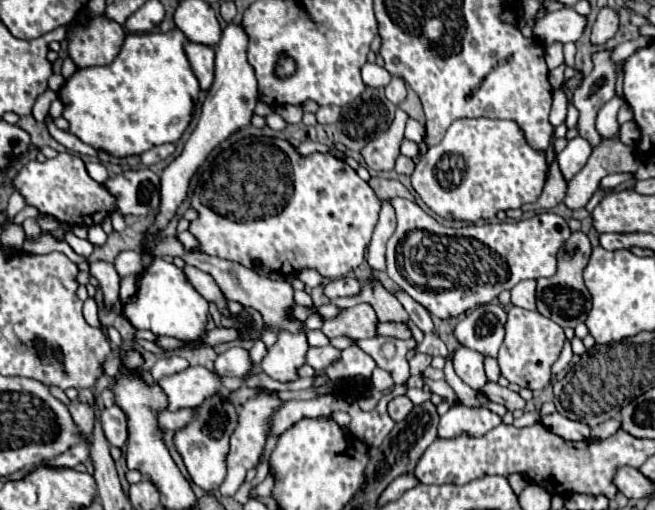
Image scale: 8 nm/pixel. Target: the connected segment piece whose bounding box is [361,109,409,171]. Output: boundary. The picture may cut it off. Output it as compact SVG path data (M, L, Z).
M397 109L391 127L383 135L373 139L361 151L369 169L375 169L375 171L393 171L395 159L399 157L399 145L403 141L403 129L405 129L407 119L409 119L407 113Z

